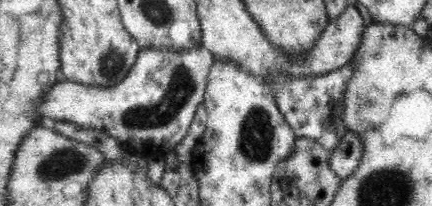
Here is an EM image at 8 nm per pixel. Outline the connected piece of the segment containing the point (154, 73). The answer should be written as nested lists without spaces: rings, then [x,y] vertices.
[[[200,45],[190,51],[141,49],[136,63],[115,86],[86,86],[63,81],[49,86],[37,103],[39,121],[65,120],[104,131],[143,158],[162,158],[175,150],[187,135],[195,111],[204,103],[208,75],[214,56]]]

